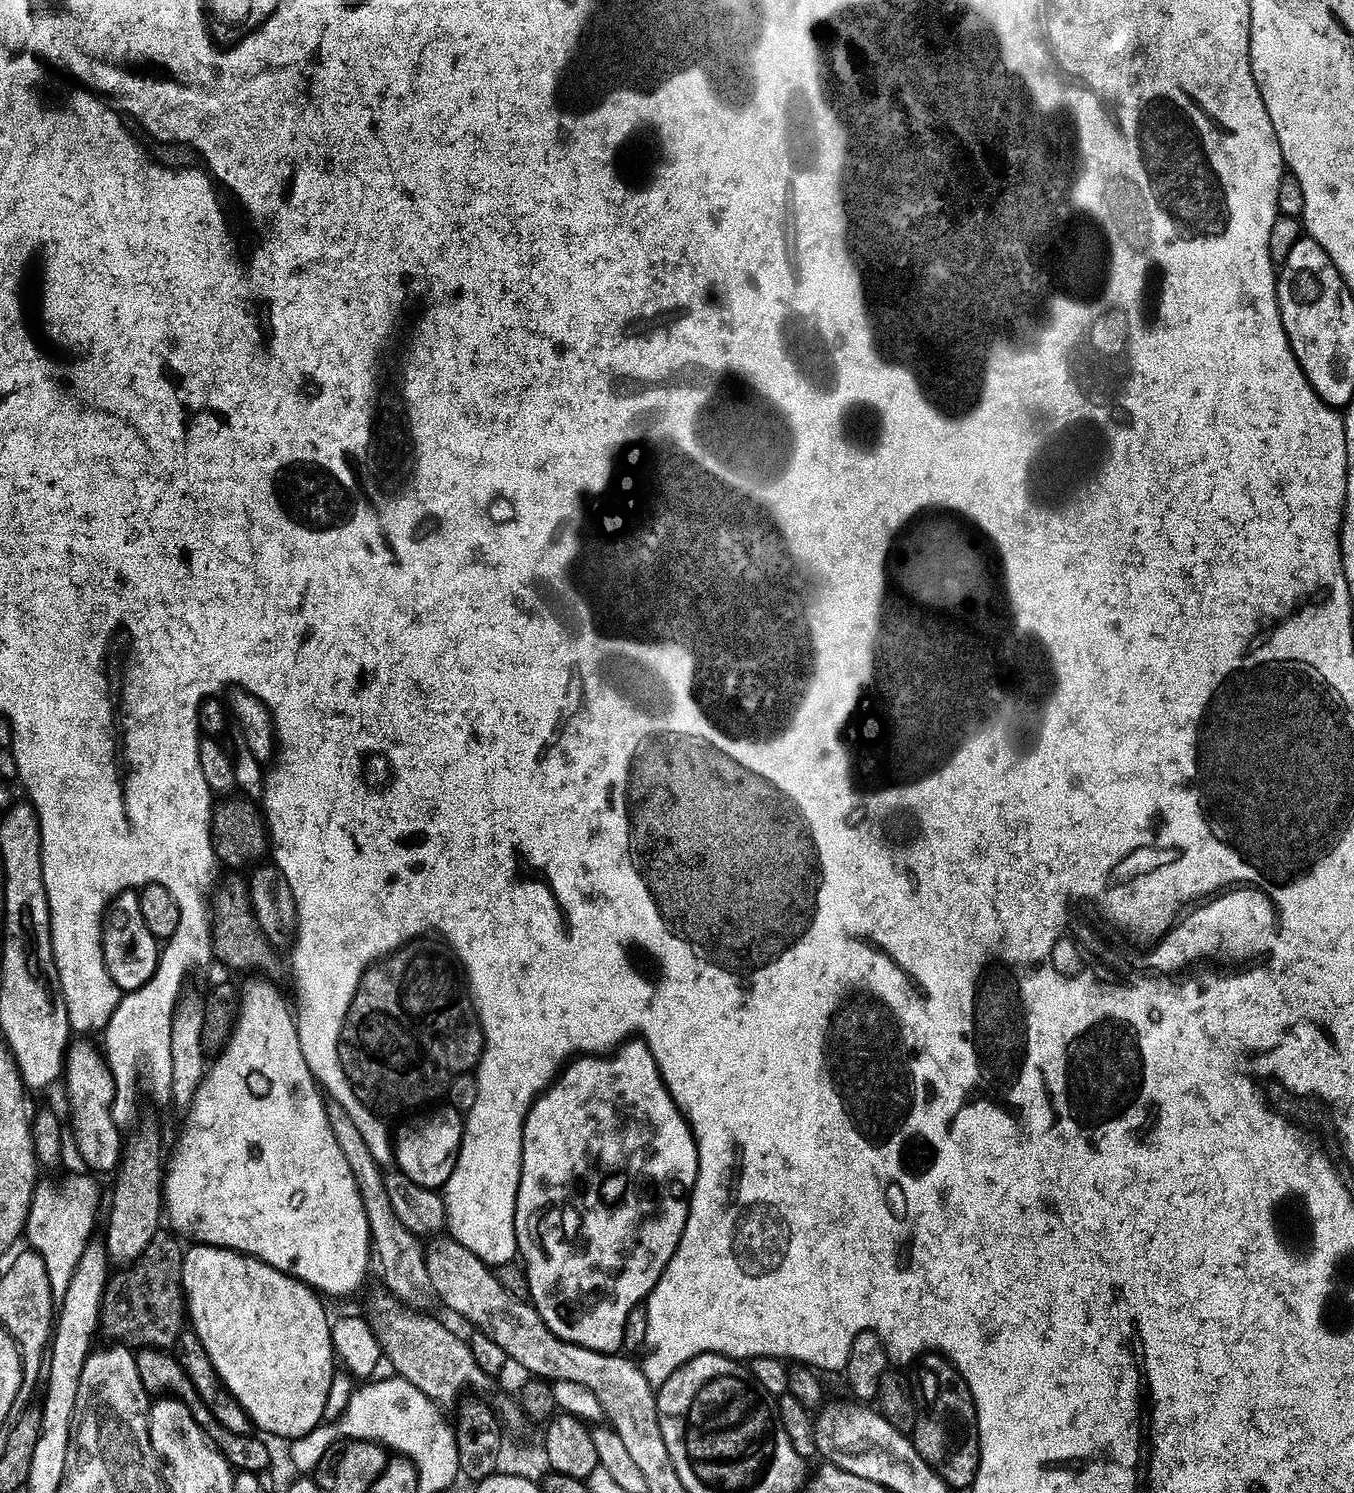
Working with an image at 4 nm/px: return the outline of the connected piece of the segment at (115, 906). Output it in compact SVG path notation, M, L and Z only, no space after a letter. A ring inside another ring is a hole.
M135 891L119 892L108 905L102 917L102 947L106 970L121 993L137 992L155 974L156 963L160 960L160 948L142 918Z

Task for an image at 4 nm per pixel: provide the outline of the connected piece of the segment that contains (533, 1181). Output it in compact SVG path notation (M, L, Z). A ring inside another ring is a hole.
M629 1038L619 1048L607 1054L581 1054L560 1069L555 1080L537 1096L524 1118L524 1137L520 1140L520 1181L516 1191L516 1209L511 1228L516 1232L516 1251L524 1259L528 1275L530 1303L542 1322L558 1338L595 1352L616 1354L624 1343L624 1327L630 1310L634 1310L651 1292L660 1275L666 1270L688 1217L688 1198L698 1174L698 1150L683 1112L672 1101L664 1079L656 1065L654 1054L639 1038Z

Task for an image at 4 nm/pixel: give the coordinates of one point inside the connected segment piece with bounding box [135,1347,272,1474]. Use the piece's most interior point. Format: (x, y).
(161, 1373)

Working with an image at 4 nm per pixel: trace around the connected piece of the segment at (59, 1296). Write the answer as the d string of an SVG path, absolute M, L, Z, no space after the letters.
M68 1174L65 1177L57 1188L35 1189L26 1225L26 1240L28 1236L32 1243L29 1244L31 1251L41 1258L53 1301L56 1302L63 1300L70 1278L74 1278L74 1266L78 1266L82 1250L93 1239L92 1227L96 1224L96 1211L100 1208L100 1188L91 1180L91 1175Z

